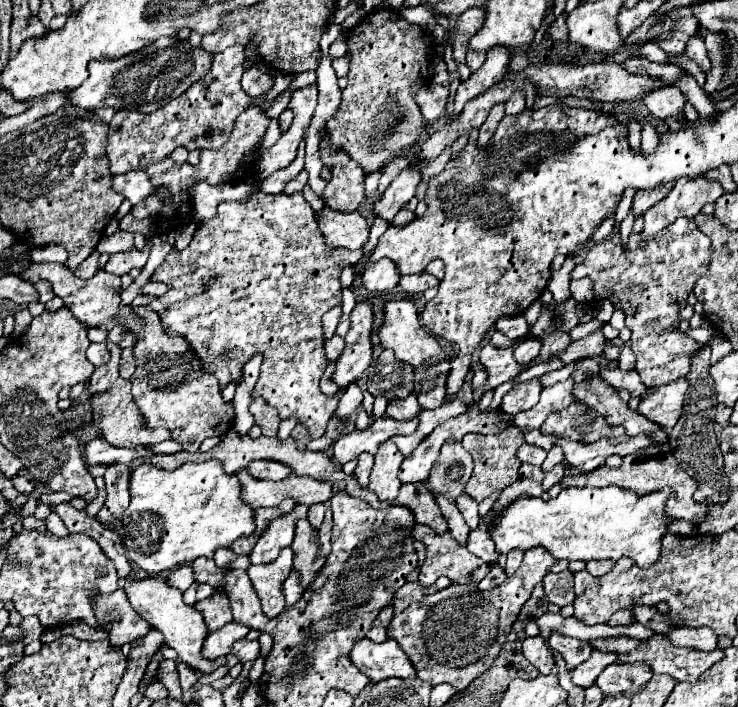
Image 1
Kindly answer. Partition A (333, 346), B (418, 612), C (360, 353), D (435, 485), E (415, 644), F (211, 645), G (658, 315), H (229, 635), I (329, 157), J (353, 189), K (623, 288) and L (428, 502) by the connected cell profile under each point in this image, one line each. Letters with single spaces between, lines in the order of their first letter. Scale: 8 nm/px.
A
B E
C
D
F H
G K
I J
L

